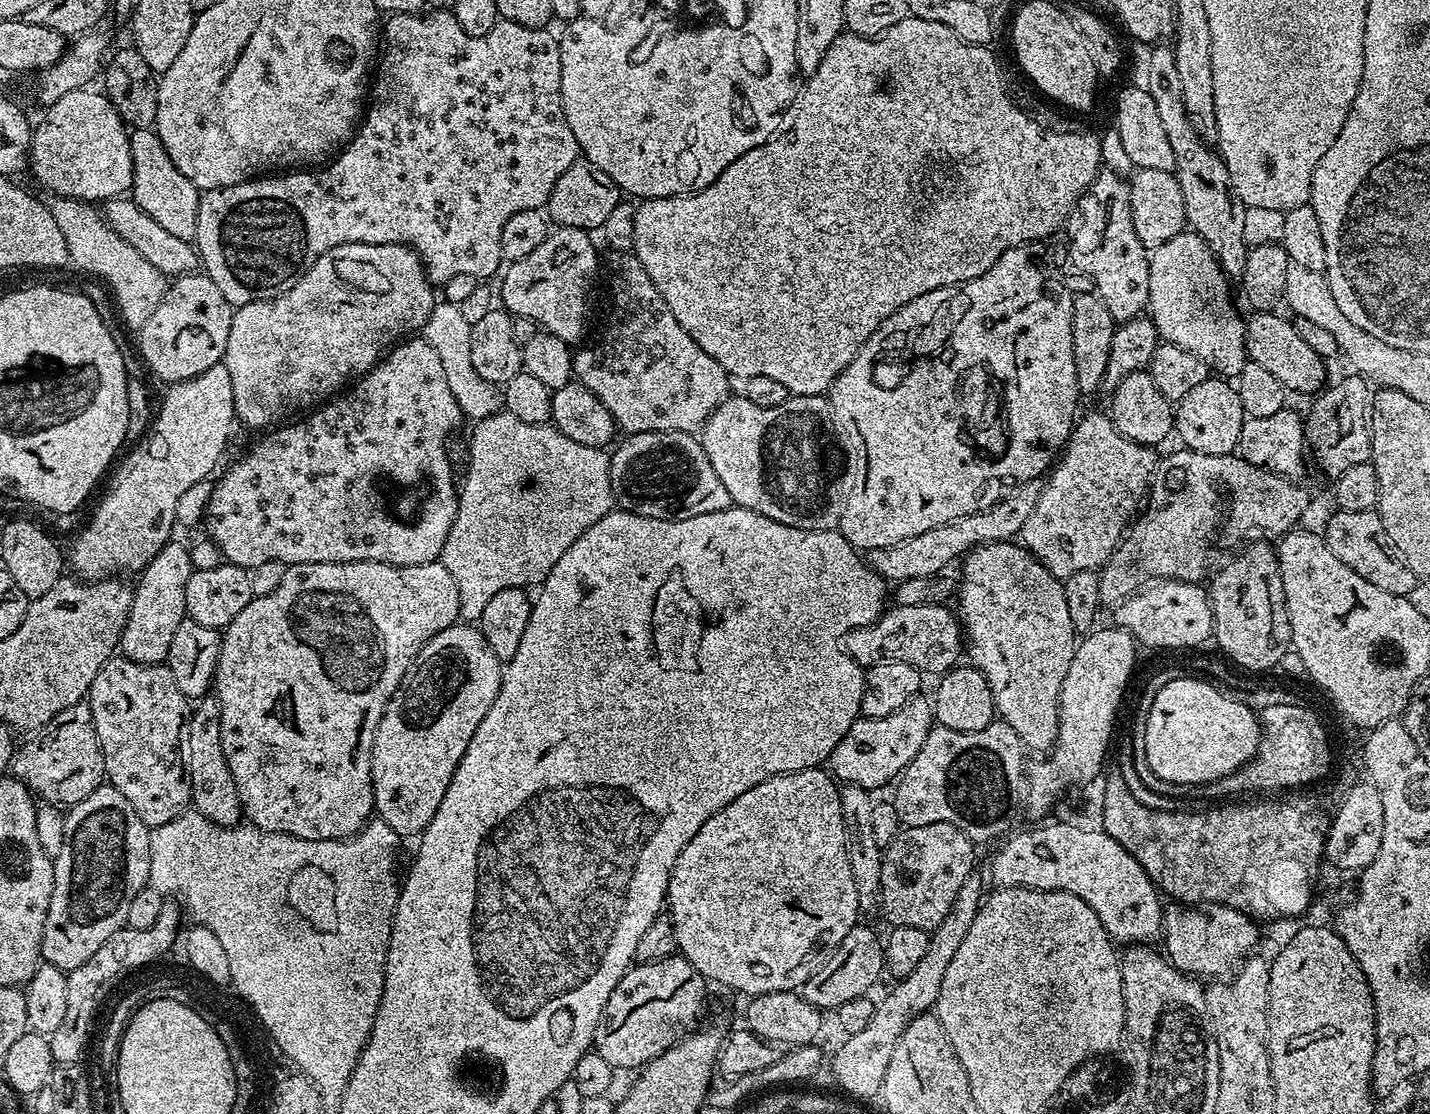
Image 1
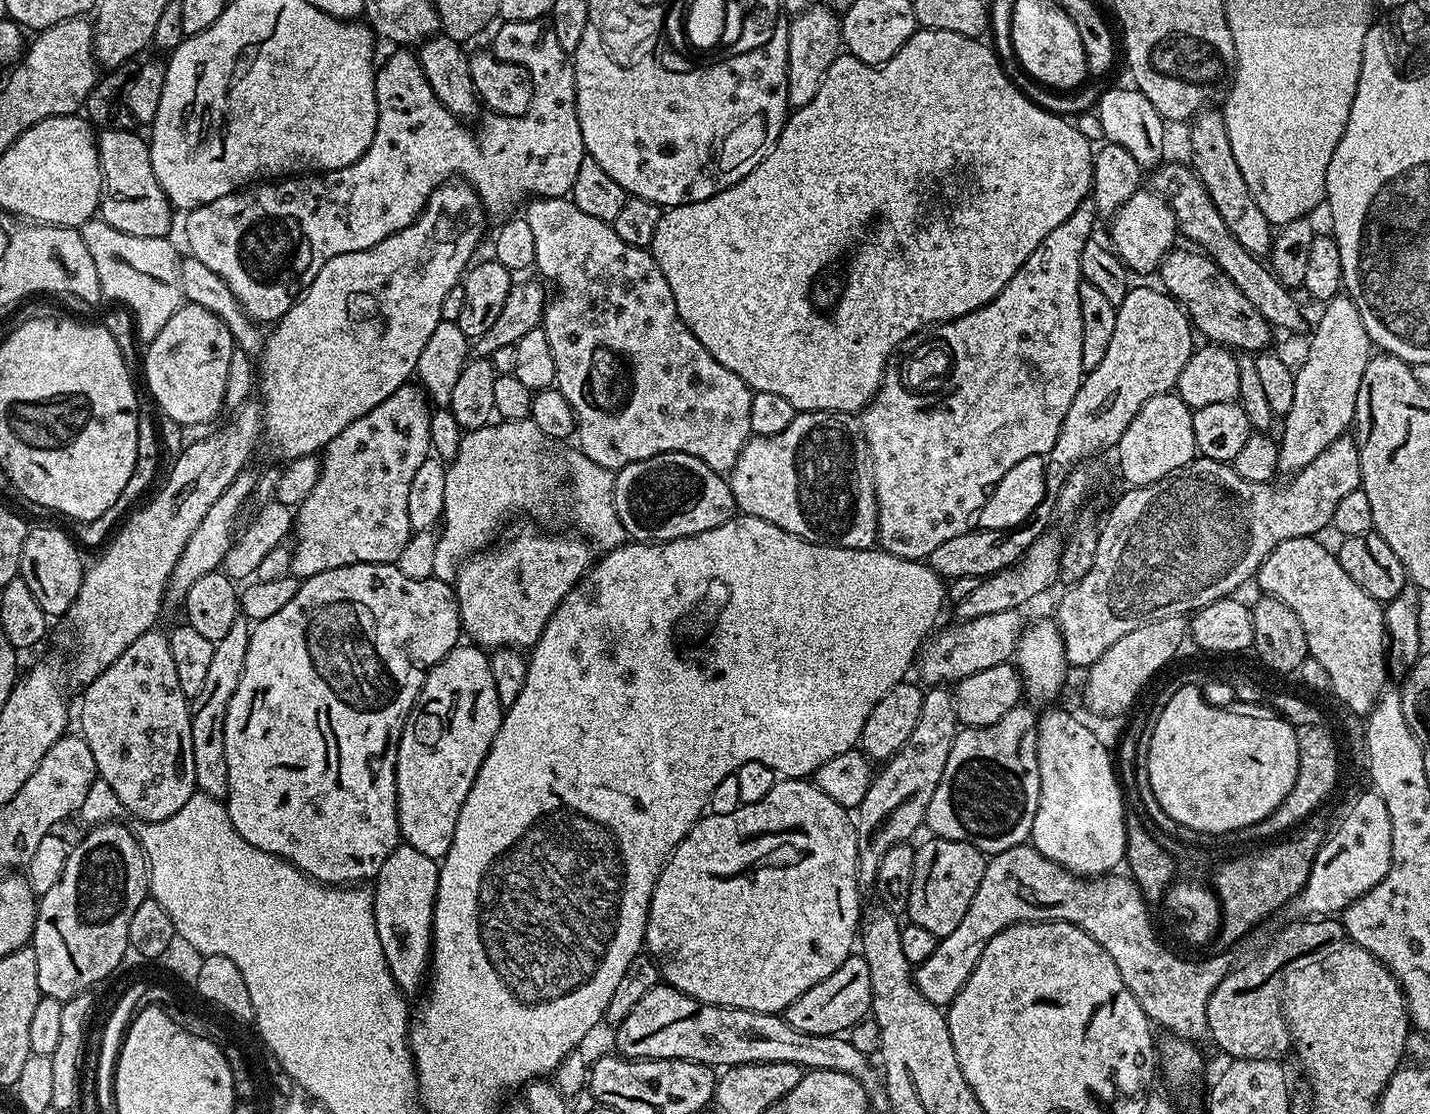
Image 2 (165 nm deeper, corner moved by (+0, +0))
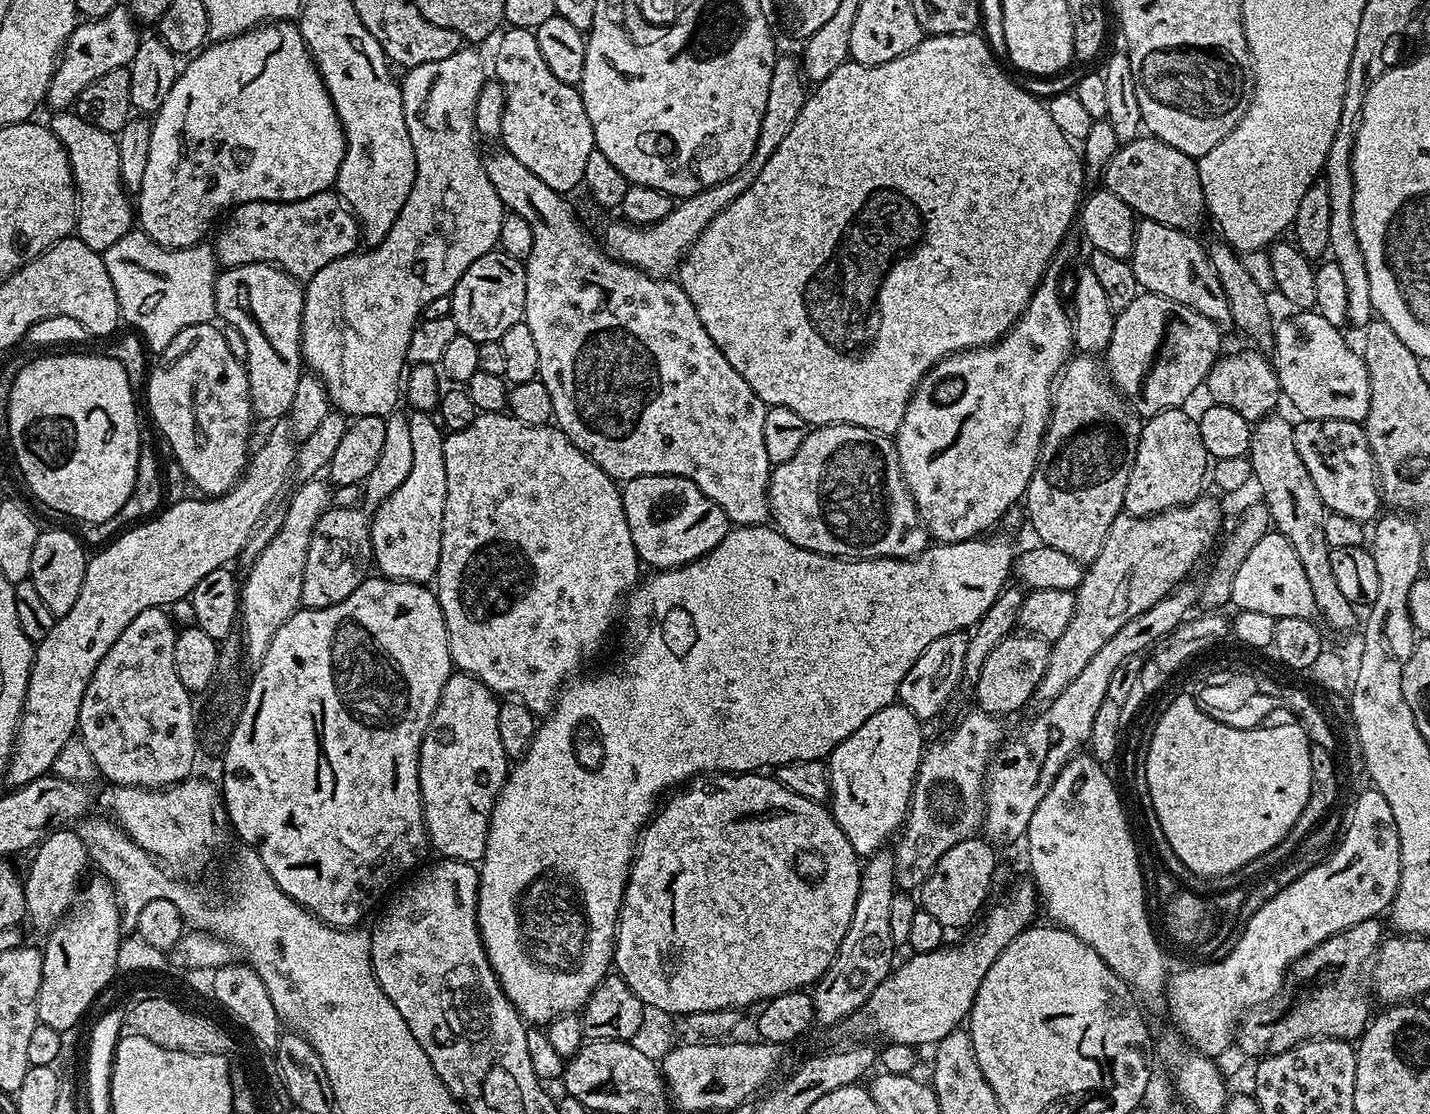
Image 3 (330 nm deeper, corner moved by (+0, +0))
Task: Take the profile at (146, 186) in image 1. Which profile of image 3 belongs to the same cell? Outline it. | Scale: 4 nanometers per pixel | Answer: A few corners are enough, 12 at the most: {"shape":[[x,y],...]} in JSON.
{"shape":[[74,110],[50,127],[76,184],[75,235],[103,254],[134,228],[116,137]]}

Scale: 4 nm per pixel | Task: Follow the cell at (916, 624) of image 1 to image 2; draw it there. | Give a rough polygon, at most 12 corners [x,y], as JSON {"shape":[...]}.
{"shape":[[1011,608],[933,631],[919,679],[952,686],[1009,663],[1026,627]]}

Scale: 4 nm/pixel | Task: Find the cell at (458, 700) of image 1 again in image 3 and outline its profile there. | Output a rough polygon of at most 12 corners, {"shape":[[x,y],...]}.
{"shape":[[448,677],[418,762],[429,845],[484,858],[510,771],[500,705]]}

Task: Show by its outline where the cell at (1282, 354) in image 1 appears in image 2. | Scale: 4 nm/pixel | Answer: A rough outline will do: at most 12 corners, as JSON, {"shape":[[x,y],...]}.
{"shape":[[1172,250],[1159,283],[1205,341],[1269,347],[1258,309],[1196,250]]}

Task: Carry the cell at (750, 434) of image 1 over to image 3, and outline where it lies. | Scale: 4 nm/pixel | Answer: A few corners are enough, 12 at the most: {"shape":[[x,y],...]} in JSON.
{"shape":[[813,427],[768,477],[771,523],[823,556],[930,544],[895,443]]}

